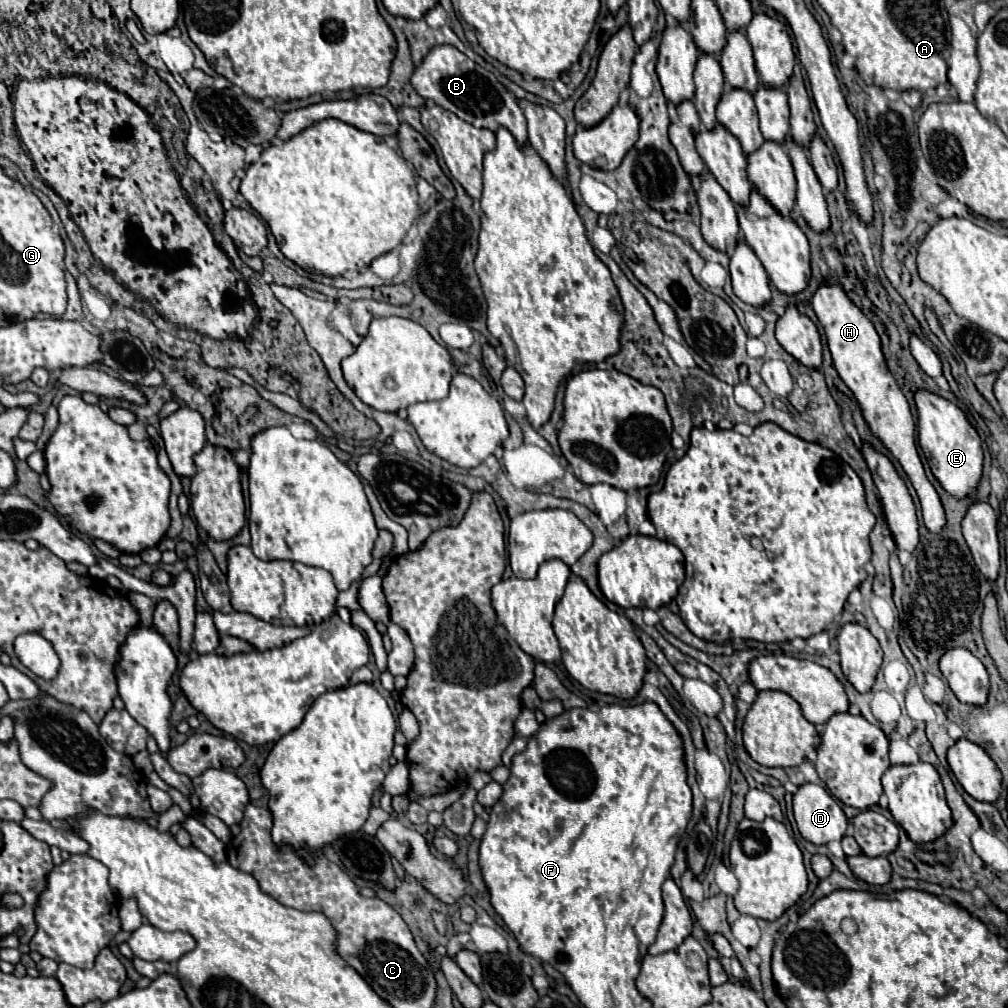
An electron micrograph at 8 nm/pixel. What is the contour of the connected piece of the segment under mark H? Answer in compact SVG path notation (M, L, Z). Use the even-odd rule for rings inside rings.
M822 280L820 282L820 286L816 288L816 292L812 296L812 308L814 308L818 322L822 324L824 334L828 338L828 348L830 348L832 358L834 358L834 368L838 370L844 384L854 392L872 432L884 442L884 446L896 456L896 460L900 462L900 466L908 474L908 478L918 494L926 528L930 532L940 532L942 526L946 524L944 508L942 508L938 492L934 490L934 486L926 478L922 460L920 460L918 450L916 450L916 438L914 438L916 426L914 426L914 418L912 418L908 400L904 398L902 390L898 388L896 380L892 378L892 374L886 366L882 346L880 346L880 336L878 336L874 324L848 298L846 290L836 280Z

